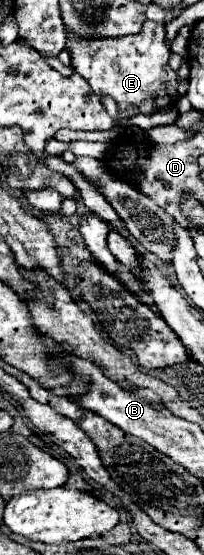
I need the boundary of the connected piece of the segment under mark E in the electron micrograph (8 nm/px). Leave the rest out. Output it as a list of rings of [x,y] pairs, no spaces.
[[[147,20],[139,34],[103,40],[73,40],[69,54],[75,72],[89,82],[97,96],[111,96],[121,112],[137,106],[141,114],[153,114],[173,106],[179,100],[179,82],[175,72],[169,68],[171,50],[165,38],[165,24]]]

